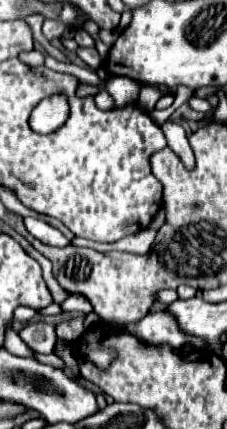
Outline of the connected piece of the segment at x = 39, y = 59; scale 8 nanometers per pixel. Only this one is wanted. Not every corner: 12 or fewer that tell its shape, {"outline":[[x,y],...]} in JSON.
{"outline":[[36,49],[22,52],[20,58],[28,66],[44,64],[44,54]]}

